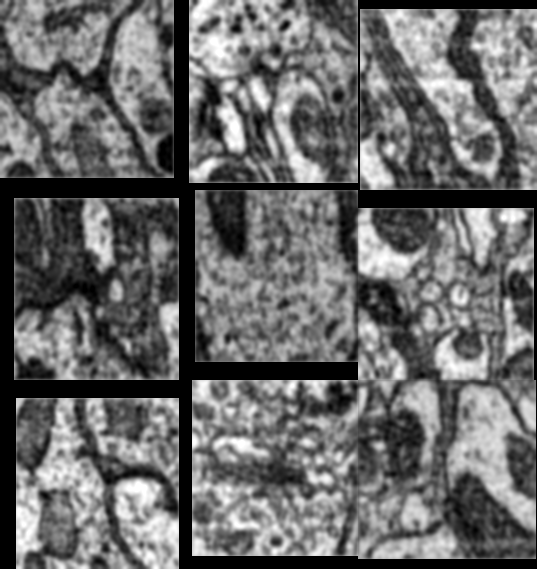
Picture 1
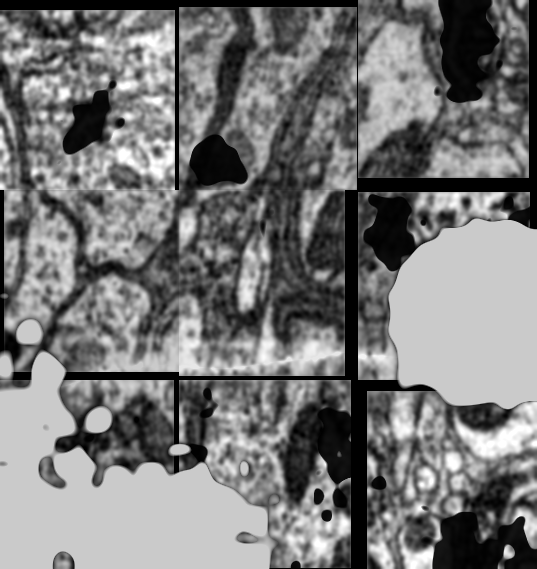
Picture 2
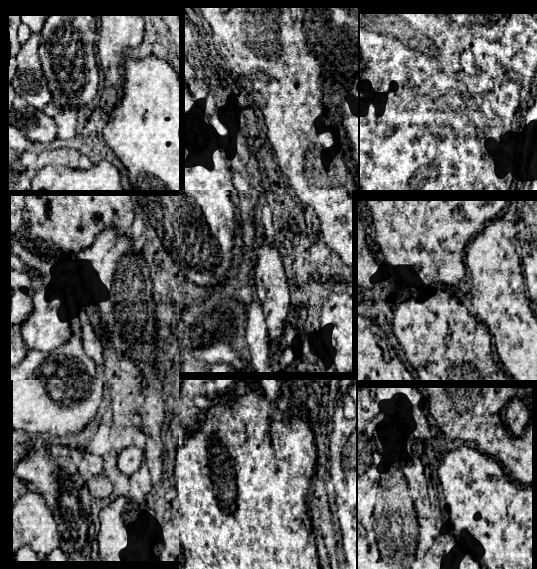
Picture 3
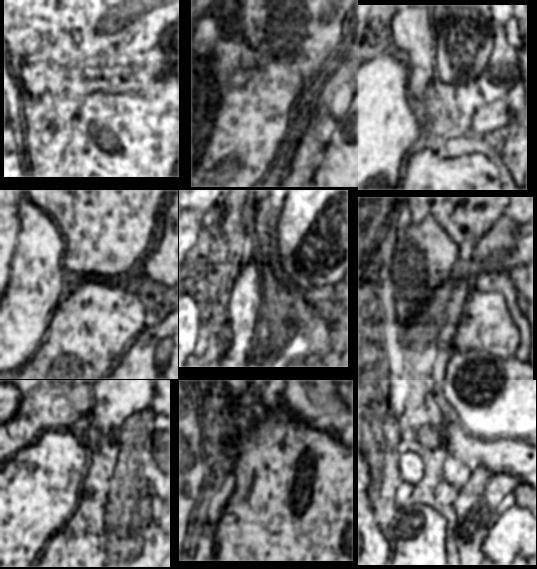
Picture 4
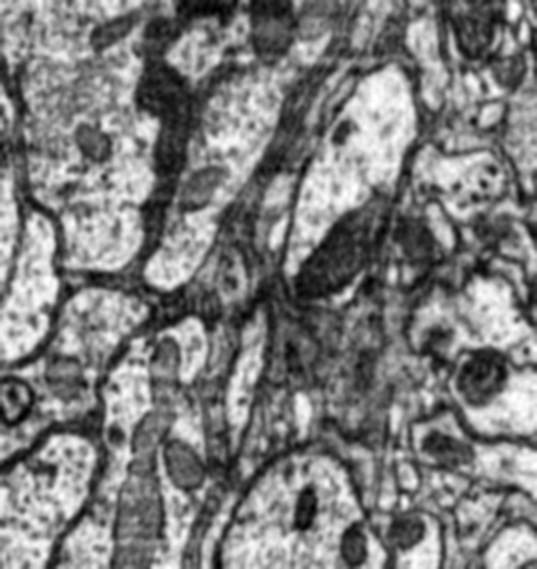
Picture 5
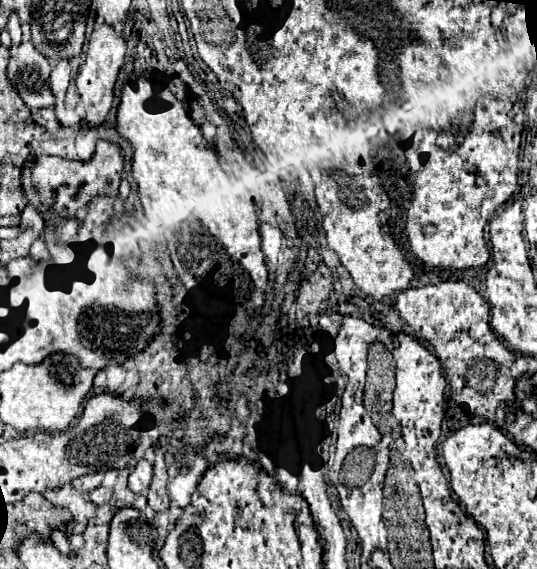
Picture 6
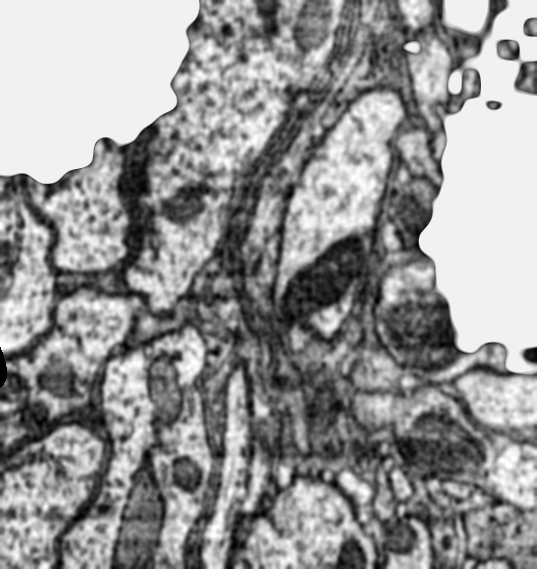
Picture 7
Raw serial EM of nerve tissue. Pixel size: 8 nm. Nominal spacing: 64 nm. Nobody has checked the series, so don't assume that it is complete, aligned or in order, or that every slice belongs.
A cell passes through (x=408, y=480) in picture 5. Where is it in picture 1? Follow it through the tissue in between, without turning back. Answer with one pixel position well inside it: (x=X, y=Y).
(x=460, y=295)

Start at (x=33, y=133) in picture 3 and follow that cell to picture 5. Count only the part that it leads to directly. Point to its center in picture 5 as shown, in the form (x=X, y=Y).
(x=491, y=114)

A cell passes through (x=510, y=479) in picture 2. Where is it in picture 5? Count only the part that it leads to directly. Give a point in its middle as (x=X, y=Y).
(x=476, y=513)

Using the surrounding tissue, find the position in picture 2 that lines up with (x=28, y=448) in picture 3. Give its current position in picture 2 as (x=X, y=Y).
(x=523, y=468)

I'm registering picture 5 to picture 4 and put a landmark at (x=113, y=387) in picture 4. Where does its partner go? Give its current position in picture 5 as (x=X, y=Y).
(x=123, y=390)

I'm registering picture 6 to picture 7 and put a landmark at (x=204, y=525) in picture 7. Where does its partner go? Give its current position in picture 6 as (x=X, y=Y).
(x=339, y=521)

